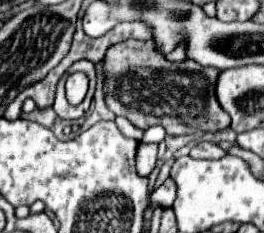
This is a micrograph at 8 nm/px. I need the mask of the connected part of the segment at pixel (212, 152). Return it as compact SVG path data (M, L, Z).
M203 141L203 143L195 145L189 155L191 155L193 159L221 159L223 155L227 155L227 151L221 149L217 143L207 143L207 141Z

